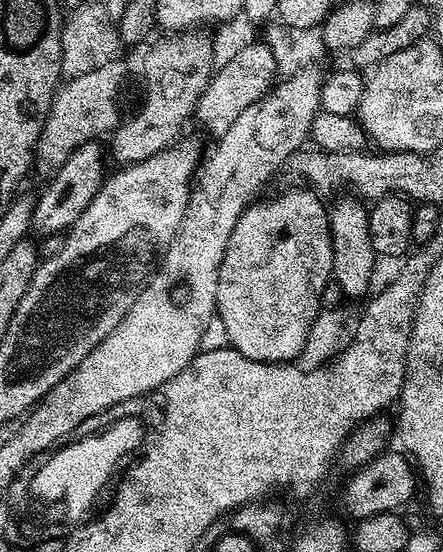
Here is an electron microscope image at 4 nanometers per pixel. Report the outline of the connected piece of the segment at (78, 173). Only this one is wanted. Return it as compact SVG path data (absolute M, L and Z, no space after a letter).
M90 142L79 146L71 154L71 158L67 158L67 162L63 162L63 166L52 173L53 181L50 182L49 188L42 192L41 198L39 196L36 199L33 208L33 228L38 232L38 237L64 233L72 228L79 214L87 210L91 198L95 198L95 194L105 183L107 156L104 151L101 153L99 145L100 143Z

